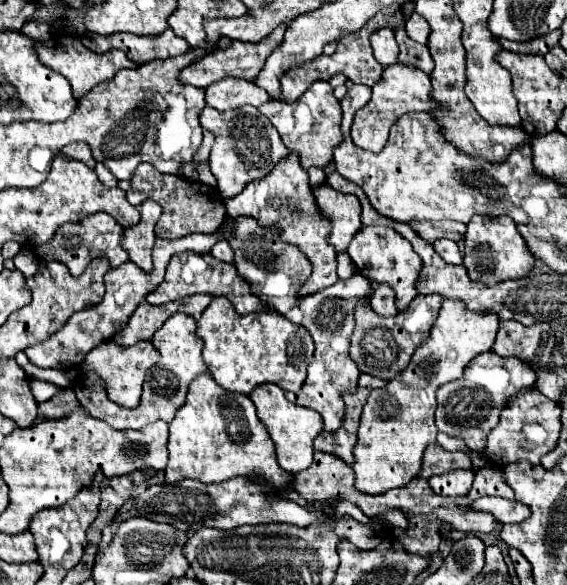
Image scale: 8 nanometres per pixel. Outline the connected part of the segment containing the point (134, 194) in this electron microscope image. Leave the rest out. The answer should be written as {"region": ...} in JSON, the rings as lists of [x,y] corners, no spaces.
{"region":[[[140,164],[130,180],[130,190],[126,192],[126,198],[132,206],[140,206],[146,198],[152,198],[162,206],[162,216],[156,222],[156,236],[164,240],[174,240],[174,238],[184,238],[188,234],[214,234],[218,226],[226,220],[226,206],[222,196],[218,194],[216,188],[200,184],[200,182],[190,182],[184,178],[178,178],[174,174],[162,174],[158,172],[152,164]]]}

